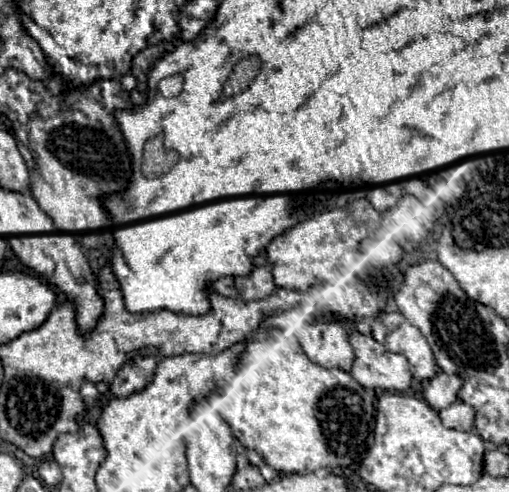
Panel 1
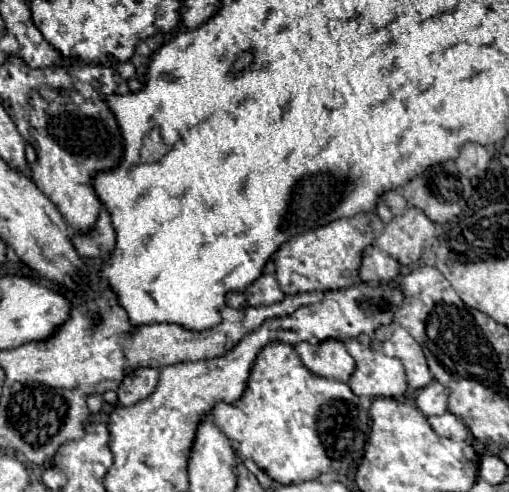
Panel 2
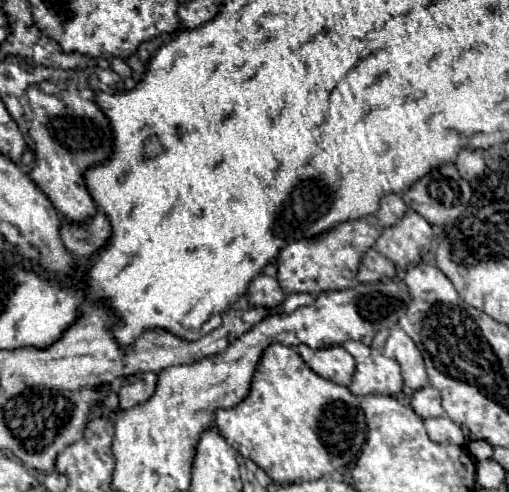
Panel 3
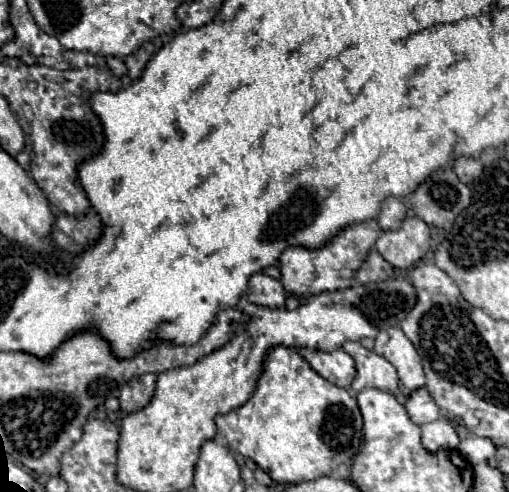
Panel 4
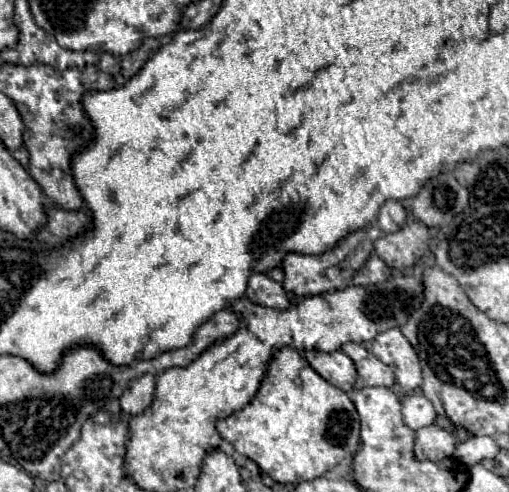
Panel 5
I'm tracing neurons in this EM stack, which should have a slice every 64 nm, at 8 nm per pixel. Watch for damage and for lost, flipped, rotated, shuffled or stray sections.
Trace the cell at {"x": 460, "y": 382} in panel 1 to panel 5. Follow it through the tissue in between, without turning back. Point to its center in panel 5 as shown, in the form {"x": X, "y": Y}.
{"x": 417, "y": 411}

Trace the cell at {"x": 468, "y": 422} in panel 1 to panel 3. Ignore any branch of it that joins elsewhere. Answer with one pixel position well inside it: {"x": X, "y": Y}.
{"x": 441, "y": 430}

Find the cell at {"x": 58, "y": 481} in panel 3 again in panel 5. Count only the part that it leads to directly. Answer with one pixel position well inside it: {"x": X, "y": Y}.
{"x": 56, "y": 491}

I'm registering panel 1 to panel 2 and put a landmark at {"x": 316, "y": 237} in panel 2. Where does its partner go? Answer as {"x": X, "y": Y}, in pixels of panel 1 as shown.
{"x": 311, "y": 231}

